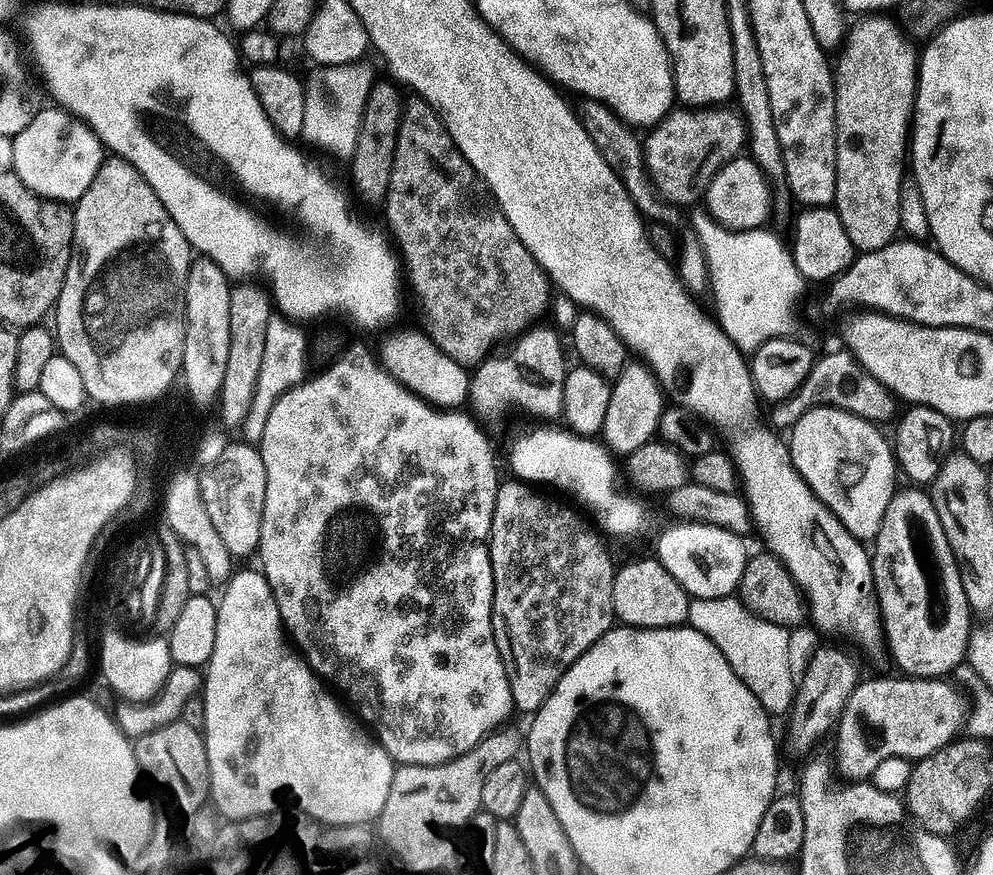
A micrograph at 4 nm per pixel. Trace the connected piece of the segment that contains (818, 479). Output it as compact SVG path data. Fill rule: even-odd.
M821 406L810 410L797 422L796 427L791 429L790 447L792 461L802 474L802 478L810 486L812 493L824 503L833 517L840 519L840 524L845 528L851 539L861 542L875 541L876 535L882 530L882 524L889 519L888 507L894 503L897 495L898 484L898 461L893 448L883 436L877 425L868 420L858 418L852 412L843 412L841 408L829 408Z

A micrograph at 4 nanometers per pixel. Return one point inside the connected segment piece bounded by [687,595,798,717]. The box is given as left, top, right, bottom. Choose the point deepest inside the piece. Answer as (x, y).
(760, 652)

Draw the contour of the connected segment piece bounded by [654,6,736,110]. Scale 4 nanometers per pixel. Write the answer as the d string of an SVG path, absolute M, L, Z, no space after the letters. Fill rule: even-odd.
M658 6L654 23L668 47L668 57L672 62L678 62L678 72L672 72L672 76L676 80L676 95L681 105L699 110L725 105L728 99L736 96L734 42L728 44L728 36L712 36L712 44L708 44L708 40L696 40L696 36L686 31L676 32L676 22L662 22L662 6Z

